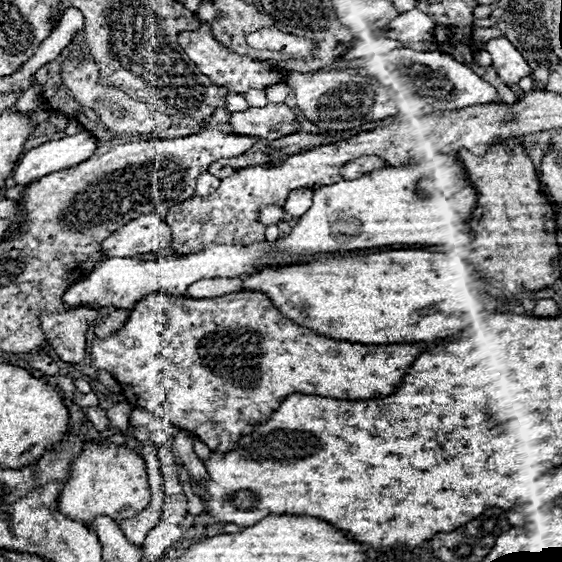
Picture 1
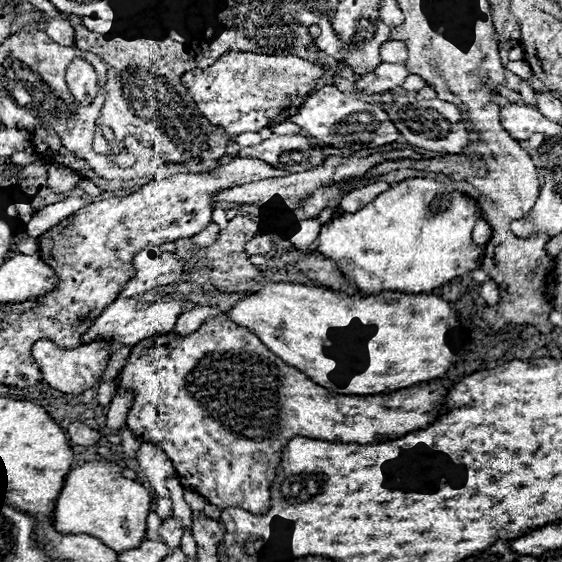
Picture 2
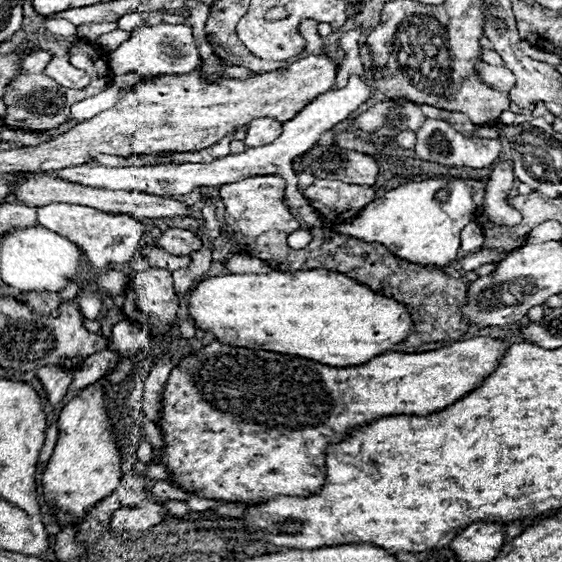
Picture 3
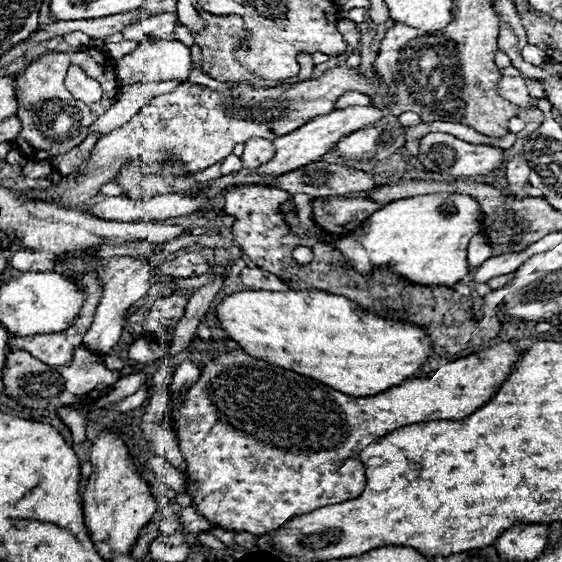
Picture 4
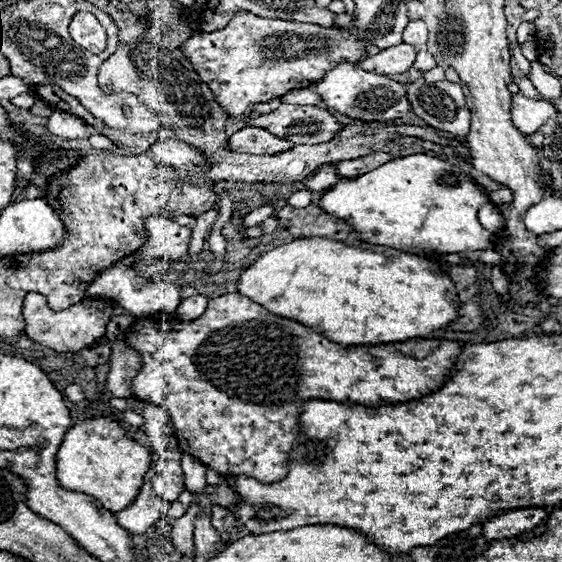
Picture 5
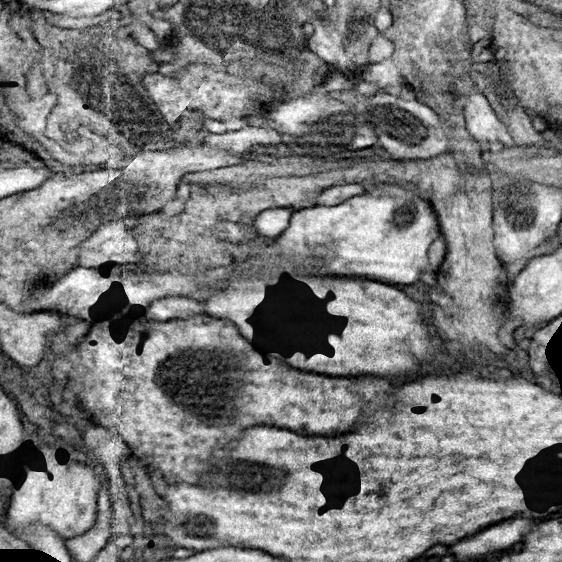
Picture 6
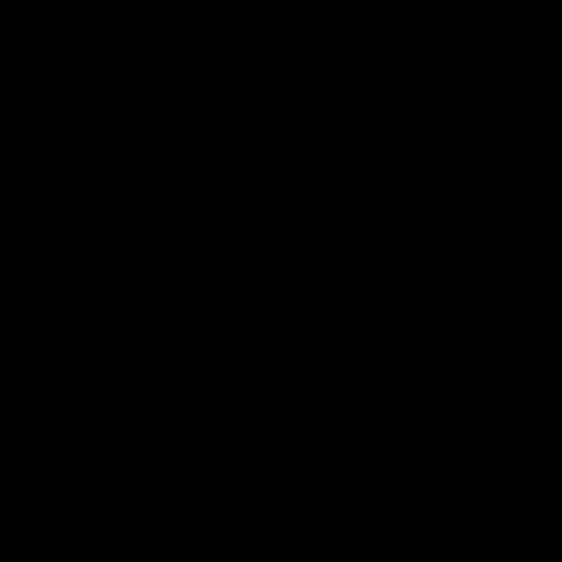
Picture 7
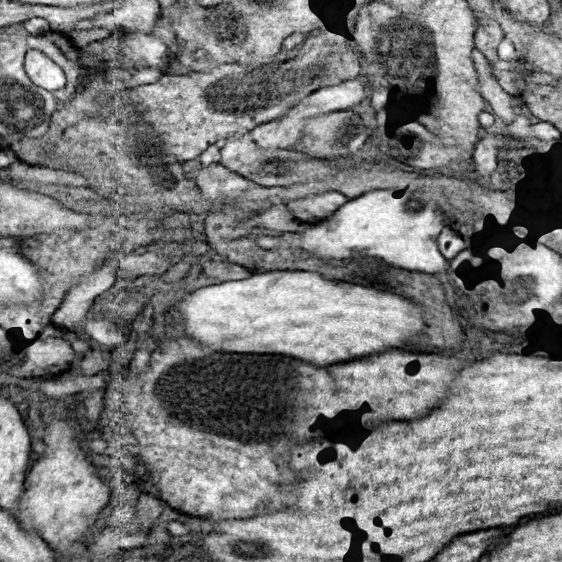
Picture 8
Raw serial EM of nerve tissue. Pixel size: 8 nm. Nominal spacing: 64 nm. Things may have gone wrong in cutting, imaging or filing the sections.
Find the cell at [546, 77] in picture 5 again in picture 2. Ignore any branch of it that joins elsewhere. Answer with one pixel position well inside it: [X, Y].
[555, 111]

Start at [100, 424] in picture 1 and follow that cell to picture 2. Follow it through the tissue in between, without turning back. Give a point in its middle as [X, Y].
[80, 433]

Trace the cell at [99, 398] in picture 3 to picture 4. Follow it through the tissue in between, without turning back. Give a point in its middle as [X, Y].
[116, 506]

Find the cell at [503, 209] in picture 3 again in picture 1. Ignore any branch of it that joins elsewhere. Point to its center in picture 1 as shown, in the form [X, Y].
[506, 59]

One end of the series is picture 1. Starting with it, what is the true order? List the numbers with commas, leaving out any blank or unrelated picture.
1, 6, 2, 5, 8, 4, 3

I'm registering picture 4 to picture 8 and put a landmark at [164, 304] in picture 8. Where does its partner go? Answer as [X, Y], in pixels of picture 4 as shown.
[206, 306]

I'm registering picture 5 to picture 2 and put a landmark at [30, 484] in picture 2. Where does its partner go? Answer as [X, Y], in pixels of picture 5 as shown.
[28, 444]

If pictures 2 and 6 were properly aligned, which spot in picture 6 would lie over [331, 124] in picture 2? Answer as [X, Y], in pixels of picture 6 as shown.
[314, 123]

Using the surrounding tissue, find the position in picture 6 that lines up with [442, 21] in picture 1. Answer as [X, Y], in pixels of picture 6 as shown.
[420, 67]

